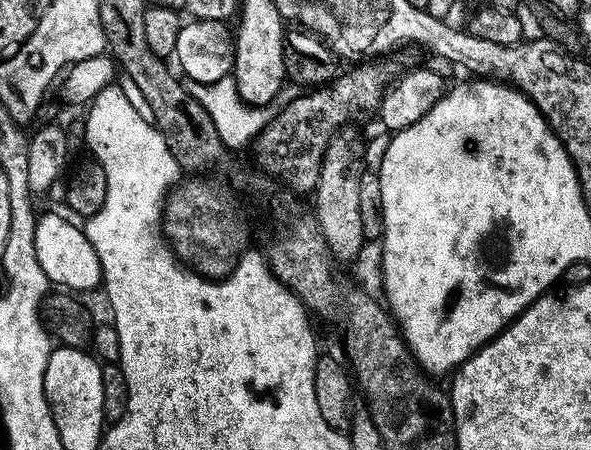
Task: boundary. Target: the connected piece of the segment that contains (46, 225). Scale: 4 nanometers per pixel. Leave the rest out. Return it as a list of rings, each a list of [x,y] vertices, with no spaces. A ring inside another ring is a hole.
[[[46,212],[37,217],[34,222],[34,263],[37,271],[42,272],[58,284],[59,289],[69,290],[74,294],[90,292],[103,283],[102,263],[96,258],[96,250],[92,242],[88,242],[85,231],[78,228],[70,220],[57,216],[54,212]]]

